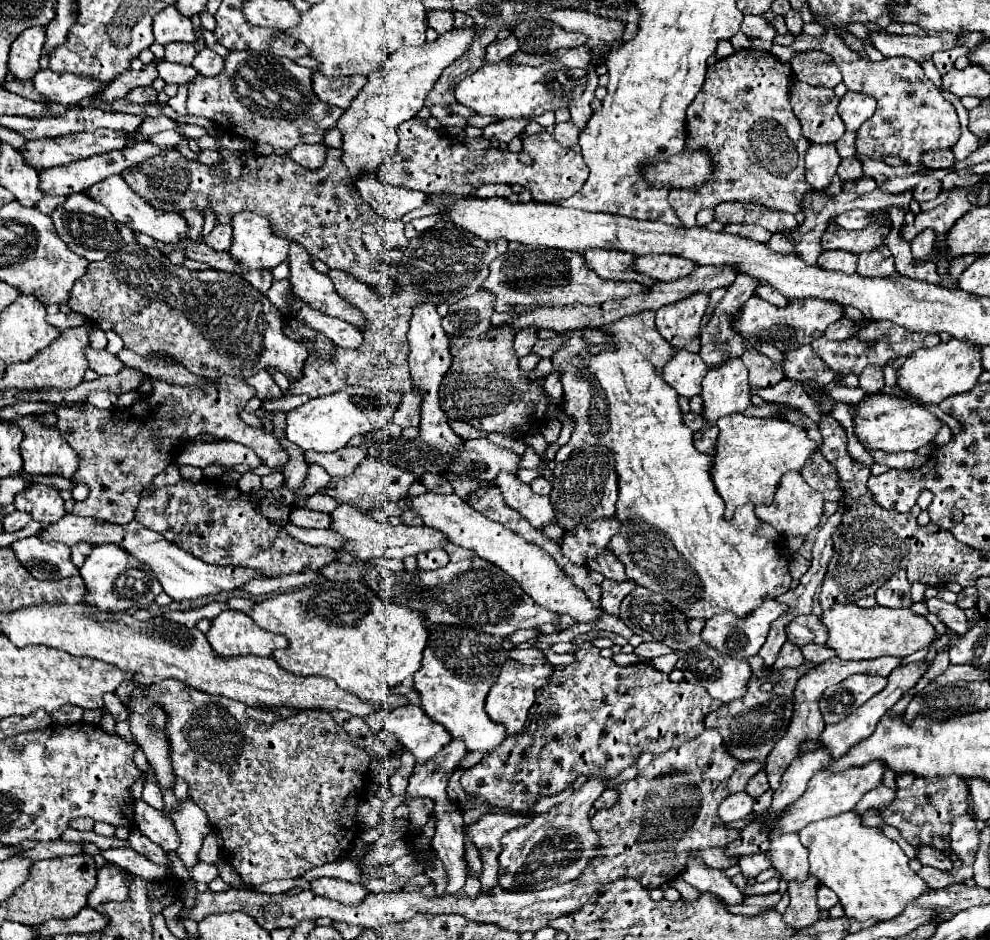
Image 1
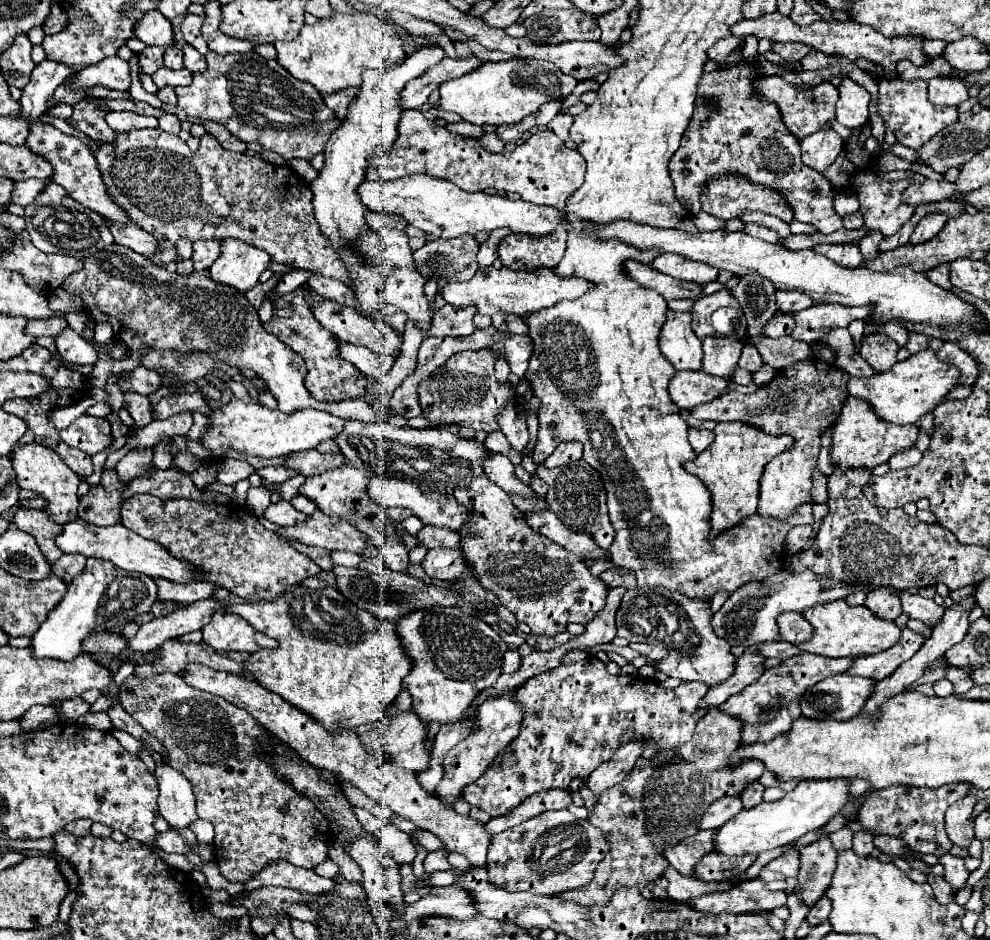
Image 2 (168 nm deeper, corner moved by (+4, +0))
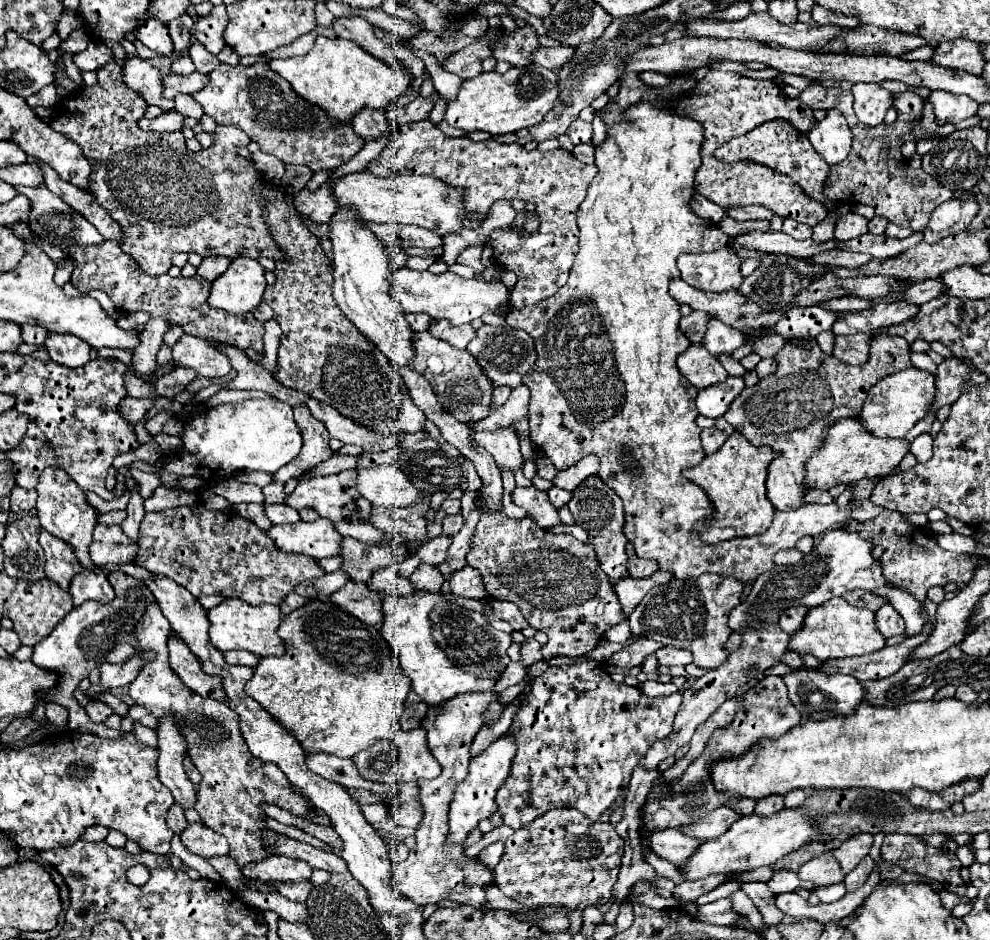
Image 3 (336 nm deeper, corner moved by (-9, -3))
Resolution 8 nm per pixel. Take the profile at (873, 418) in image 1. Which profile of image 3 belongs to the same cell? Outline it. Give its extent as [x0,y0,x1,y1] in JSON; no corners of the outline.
[806,418,910,488]

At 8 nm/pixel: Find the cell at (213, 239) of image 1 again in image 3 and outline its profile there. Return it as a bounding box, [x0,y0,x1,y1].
[198,256,232,282]

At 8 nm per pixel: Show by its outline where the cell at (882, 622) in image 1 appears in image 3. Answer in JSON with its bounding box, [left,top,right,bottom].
[788,598,886,660]

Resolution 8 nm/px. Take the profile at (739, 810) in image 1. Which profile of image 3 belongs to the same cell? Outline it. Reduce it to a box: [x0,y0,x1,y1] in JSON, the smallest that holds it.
[684,806,740,842]

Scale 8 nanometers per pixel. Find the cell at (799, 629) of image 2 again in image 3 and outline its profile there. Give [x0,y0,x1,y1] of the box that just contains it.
[780,608,808,636]

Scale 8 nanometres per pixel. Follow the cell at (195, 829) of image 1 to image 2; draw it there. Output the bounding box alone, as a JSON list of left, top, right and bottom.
[153,763,195,829]

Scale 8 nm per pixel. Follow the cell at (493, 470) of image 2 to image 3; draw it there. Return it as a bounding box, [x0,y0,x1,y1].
[472,428,524,472]

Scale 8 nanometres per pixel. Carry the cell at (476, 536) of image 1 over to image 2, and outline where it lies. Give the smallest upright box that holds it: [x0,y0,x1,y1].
[367,475,467,531]

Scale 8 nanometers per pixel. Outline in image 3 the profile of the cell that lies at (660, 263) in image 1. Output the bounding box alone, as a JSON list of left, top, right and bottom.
[678,248,742,292]

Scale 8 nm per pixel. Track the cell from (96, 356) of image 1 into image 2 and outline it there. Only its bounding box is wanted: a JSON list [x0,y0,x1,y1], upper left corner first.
[55,327,97,365]

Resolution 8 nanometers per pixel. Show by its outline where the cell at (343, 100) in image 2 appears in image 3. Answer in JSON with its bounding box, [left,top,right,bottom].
[352,108,390,138]

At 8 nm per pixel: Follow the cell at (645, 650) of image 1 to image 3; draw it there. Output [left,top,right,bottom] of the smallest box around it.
[656,646,692,666]

